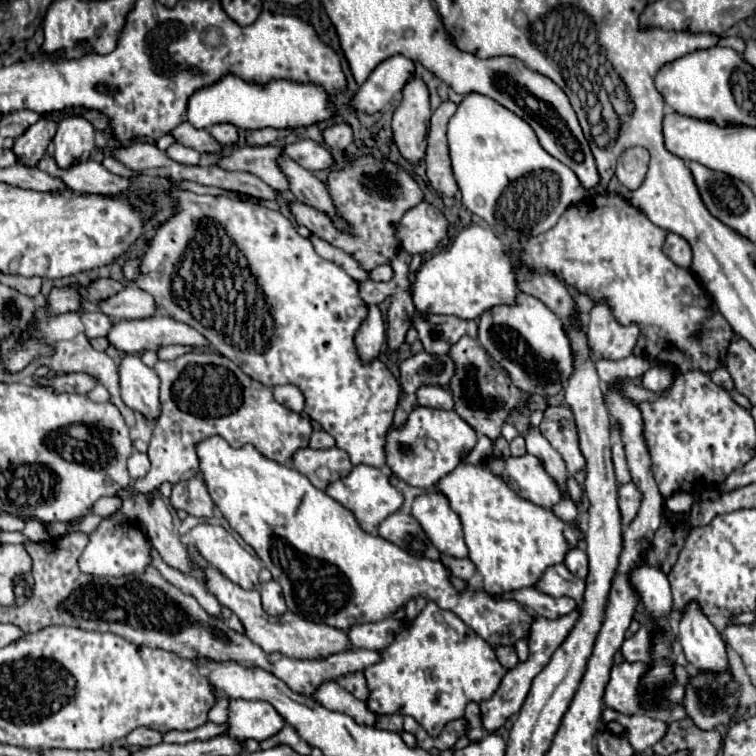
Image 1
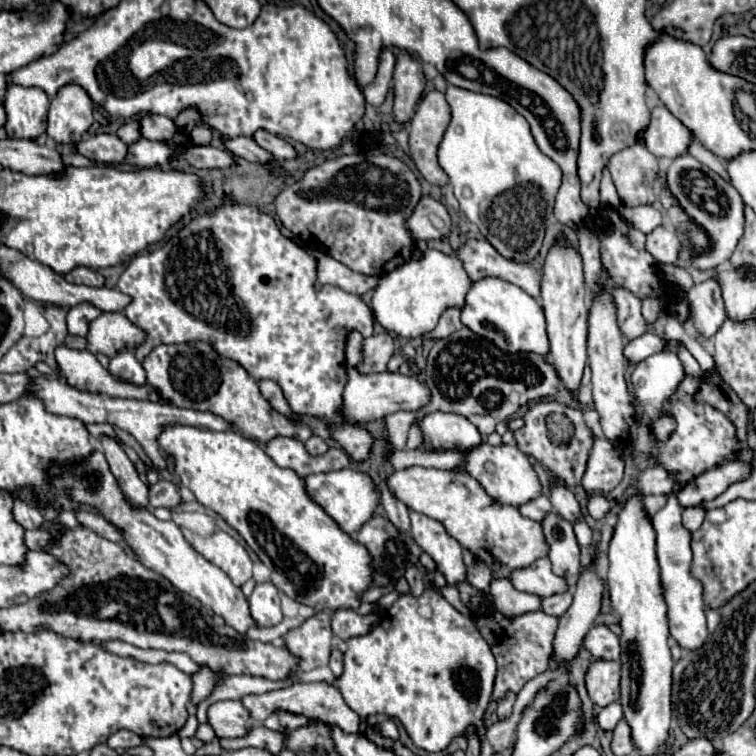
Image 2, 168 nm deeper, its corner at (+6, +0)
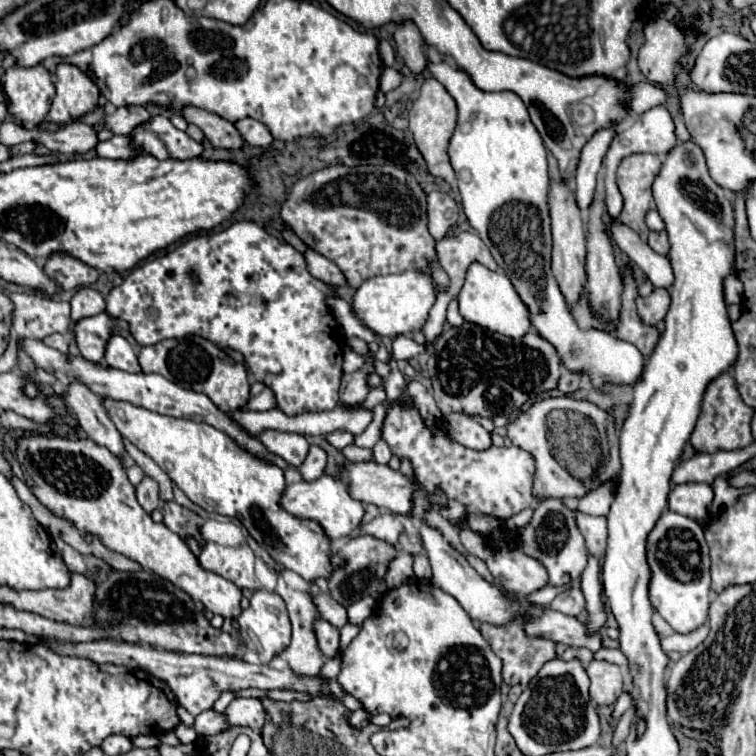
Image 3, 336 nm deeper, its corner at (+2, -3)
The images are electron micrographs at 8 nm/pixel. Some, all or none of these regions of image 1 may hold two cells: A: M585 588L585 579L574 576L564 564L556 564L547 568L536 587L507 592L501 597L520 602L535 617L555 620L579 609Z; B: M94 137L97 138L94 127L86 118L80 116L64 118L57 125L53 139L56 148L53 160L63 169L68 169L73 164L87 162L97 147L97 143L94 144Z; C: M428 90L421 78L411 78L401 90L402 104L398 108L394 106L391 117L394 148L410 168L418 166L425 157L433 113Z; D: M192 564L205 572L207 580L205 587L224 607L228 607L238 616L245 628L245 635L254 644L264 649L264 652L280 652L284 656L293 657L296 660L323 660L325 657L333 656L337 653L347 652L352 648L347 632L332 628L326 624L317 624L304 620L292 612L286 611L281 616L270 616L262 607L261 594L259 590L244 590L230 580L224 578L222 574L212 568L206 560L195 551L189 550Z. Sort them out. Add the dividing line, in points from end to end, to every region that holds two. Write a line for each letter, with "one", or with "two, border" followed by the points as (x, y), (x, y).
A: two, border (535, 589), (539, 589), (554, 597), (568, 595), (578, 606)
B: one
C: one
D: one

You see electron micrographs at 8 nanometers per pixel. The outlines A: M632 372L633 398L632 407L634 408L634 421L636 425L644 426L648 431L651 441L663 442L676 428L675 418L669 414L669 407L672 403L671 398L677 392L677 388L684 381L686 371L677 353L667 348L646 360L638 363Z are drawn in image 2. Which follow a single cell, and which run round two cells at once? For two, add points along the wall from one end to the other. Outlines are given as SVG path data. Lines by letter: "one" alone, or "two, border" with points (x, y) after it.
A: one

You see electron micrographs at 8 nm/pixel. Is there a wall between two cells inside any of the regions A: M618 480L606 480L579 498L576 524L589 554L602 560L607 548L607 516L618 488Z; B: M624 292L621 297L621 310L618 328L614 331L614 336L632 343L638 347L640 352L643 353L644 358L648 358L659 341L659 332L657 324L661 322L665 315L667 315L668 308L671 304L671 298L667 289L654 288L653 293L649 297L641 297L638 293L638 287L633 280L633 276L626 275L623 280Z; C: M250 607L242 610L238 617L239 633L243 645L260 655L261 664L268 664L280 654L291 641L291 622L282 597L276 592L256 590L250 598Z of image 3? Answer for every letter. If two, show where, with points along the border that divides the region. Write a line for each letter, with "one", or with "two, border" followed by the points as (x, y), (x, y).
A: two, border (577, 512), (592, 515), (606, 517)
B: two, border (638, 295), (634, 300), (637, 316), (647, 325), (656, 326)
C: one

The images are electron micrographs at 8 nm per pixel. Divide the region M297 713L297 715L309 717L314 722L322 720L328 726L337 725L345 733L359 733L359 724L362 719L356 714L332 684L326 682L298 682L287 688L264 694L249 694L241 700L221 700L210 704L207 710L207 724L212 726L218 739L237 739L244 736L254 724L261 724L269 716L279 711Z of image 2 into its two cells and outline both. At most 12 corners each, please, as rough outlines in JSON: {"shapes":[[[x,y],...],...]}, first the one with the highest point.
{"shapes":[[[298,682],[239,700],[254,724],[284,712],[359,733],[332,684]],[[240,701],[208,707],[218,739],[244,736],[254,722]]]}

